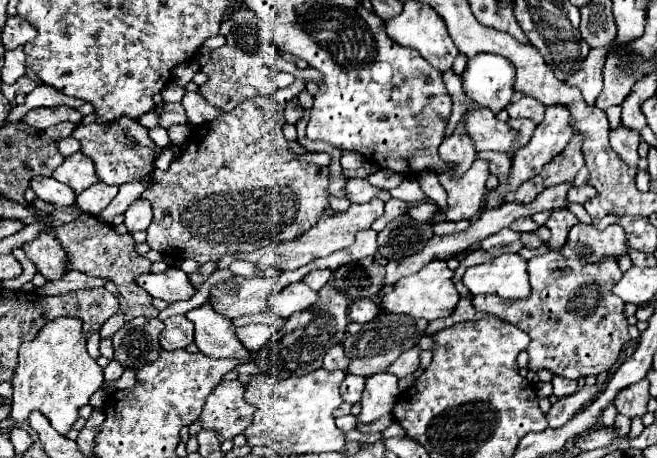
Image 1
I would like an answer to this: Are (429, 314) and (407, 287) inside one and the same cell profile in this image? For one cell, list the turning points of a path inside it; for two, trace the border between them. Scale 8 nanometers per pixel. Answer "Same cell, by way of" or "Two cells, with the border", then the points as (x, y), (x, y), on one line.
Same cell, by way of (422, 301)

